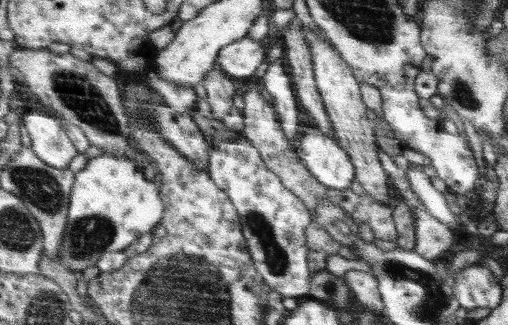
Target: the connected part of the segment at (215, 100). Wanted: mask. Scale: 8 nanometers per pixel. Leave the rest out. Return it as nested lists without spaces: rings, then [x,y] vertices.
[[[216,65],[202,81],[207,91],[207,101],[217,116],[228,114],[234,108],[233,97],[236,89],[232,78]]]

